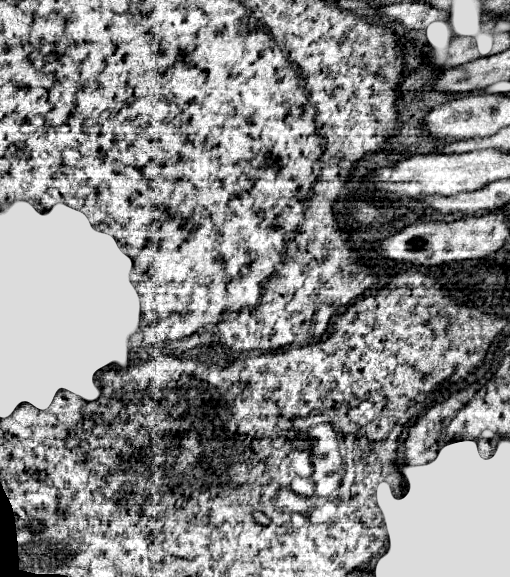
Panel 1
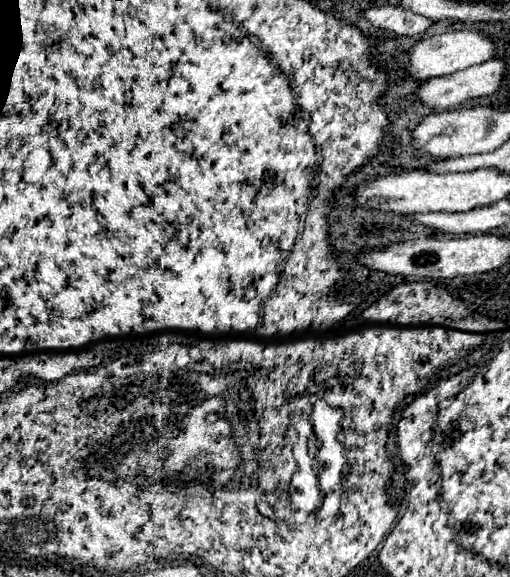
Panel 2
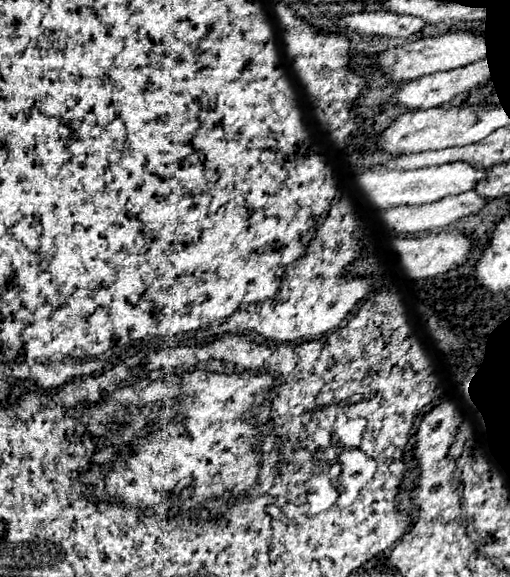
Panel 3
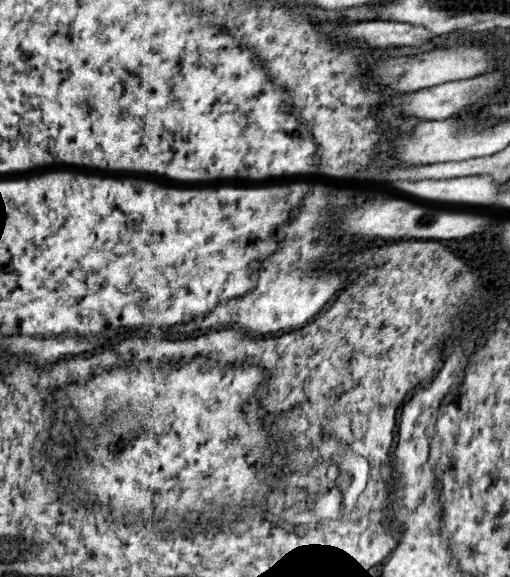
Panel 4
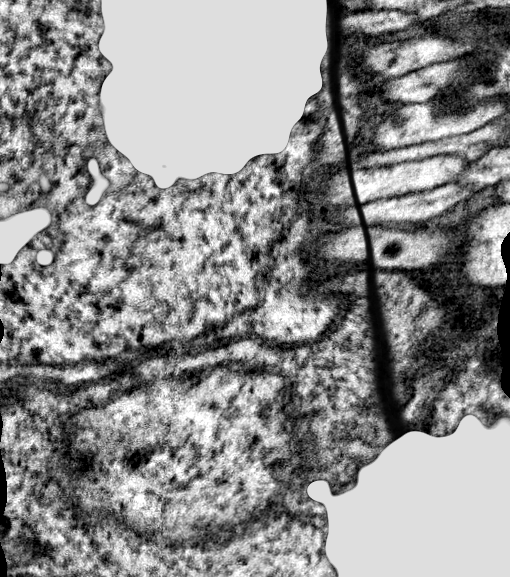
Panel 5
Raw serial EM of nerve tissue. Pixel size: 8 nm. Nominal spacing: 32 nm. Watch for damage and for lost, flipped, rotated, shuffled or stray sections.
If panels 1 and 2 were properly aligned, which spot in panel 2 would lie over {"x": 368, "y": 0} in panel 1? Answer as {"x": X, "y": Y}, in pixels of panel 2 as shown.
{"x": 361, "y": 3}

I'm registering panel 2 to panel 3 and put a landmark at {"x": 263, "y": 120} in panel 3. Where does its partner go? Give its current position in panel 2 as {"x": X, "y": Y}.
{"x": 234, "y": 149}

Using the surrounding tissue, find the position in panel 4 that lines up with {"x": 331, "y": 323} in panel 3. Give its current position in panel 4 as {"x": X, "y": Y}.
{"x": 311, "y": 314}

